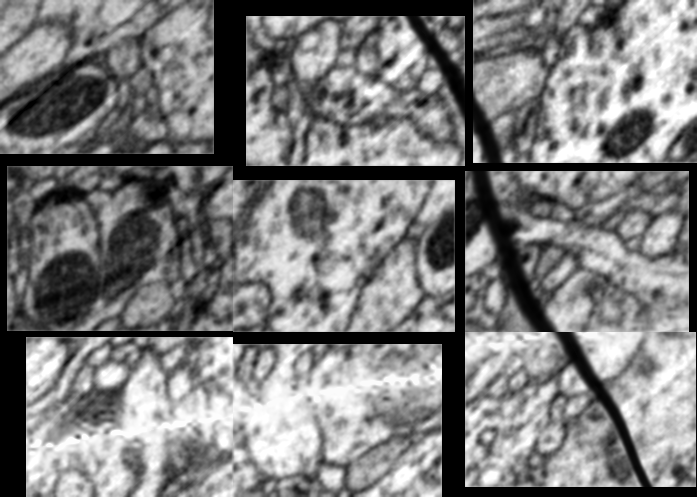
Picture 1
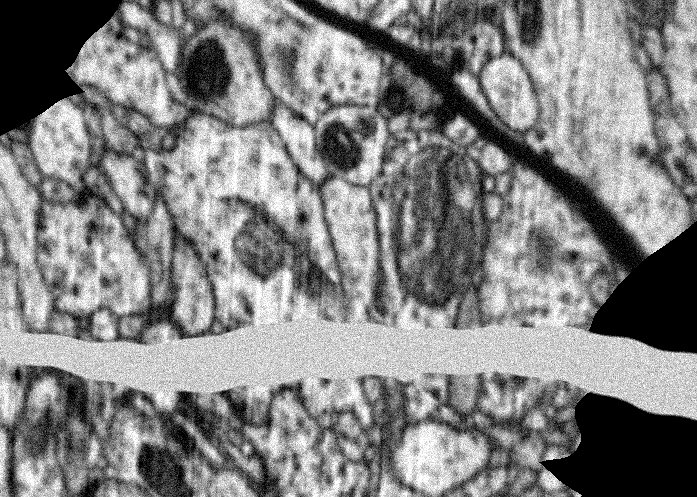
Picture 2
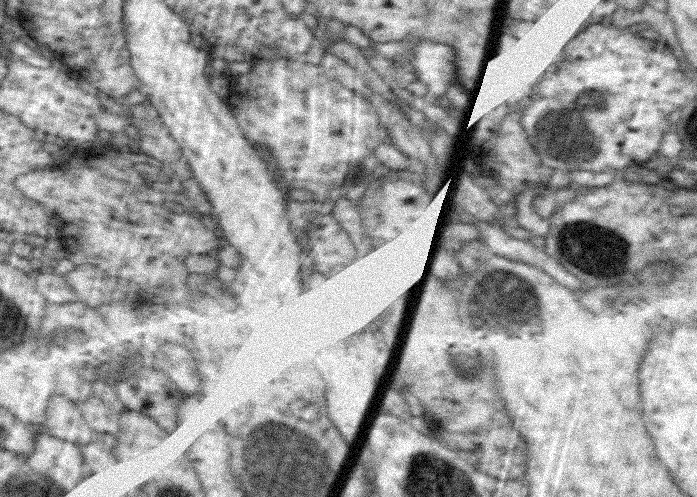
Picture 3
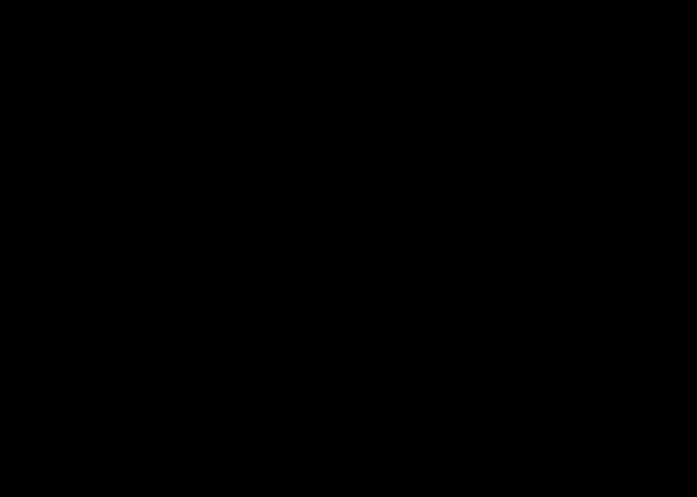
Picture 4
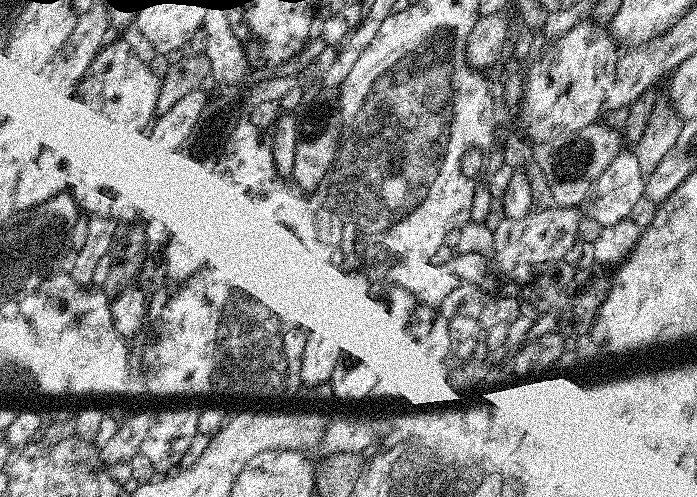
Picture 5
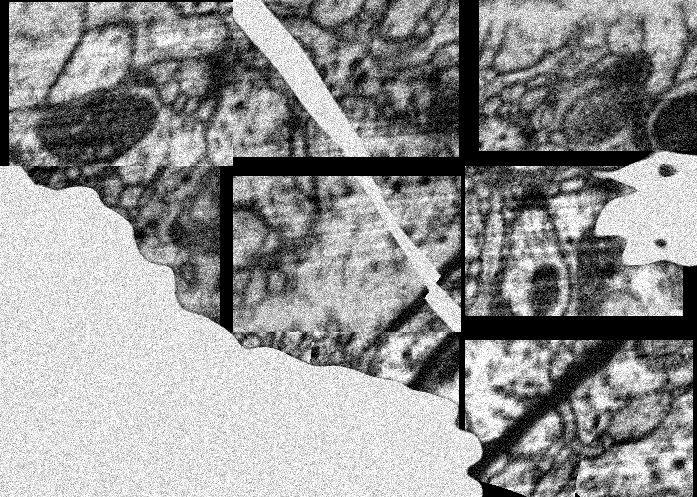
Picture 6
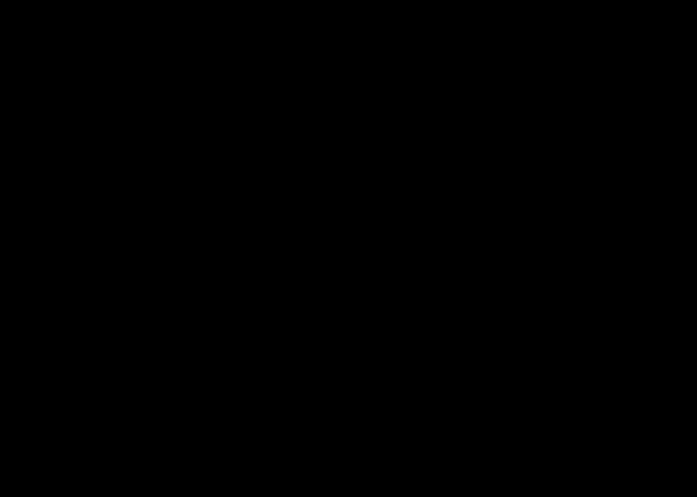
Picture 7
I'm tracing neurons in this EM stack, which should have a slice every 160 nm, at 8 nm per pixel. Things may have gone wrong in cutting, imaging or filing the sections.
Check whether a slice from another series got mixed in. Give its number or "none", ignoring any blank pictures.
3

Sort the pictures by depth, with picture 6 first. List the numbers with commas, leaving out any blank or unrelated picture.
6, 1, 2, 5

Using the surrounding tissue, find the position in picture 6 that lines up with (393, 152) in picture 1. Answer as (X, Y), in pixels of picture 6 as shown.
(402, 134)

